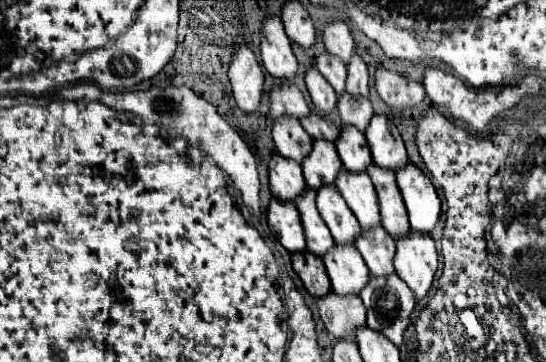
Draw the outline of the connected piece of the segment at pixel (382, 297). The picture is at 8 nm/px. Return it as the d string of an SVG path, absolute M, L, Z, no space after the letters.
M392 272L388 276L370 276L360 296L368 308L368 326L400 346L416 304L412 290Z

